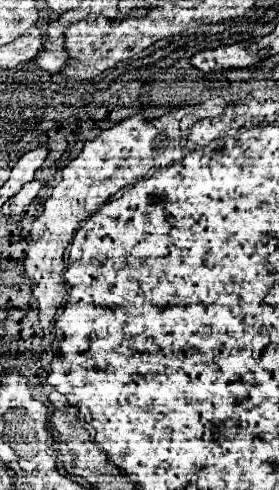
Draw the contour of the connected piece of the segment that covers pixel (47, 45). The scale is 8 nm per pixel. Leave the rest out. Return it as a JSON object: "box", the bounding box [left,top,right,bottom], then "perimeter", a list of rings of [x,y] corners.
{"box":[36,16,72,72],"perimeter":[[[60,16],[58,20],[52,20],[48,24],[48,40],[44,38],[44,46],[40,54],[36,56],[36,64],[46,72],[60,72],[62,64],[66,64],[66,50],[64,50],[64,28],[72,22],[66,20],[66,16]]]}

